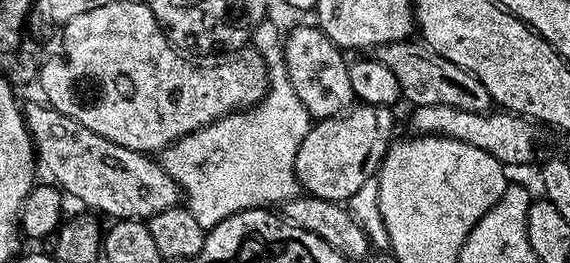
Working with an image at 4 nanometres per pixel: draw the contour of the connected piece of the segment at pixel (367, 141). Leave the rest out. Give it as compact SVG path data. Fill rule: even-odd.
M361 105L357 109L313 123L313 128L298 140L296 179L307 195L347 202L379 171L394 138L388 133L392 110L387 105Z

